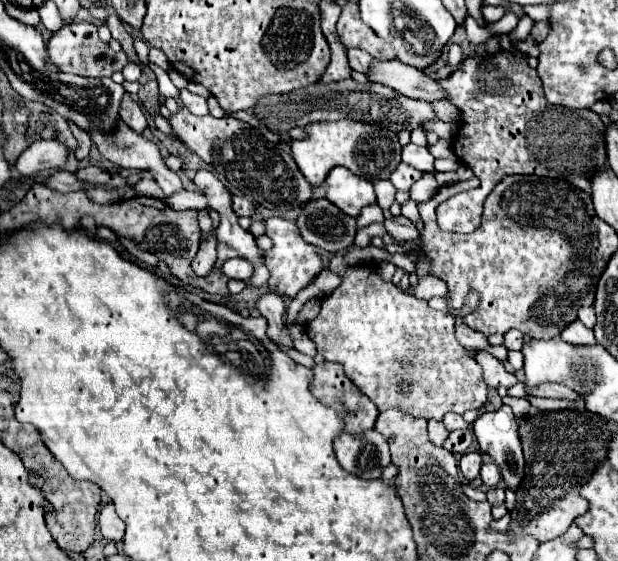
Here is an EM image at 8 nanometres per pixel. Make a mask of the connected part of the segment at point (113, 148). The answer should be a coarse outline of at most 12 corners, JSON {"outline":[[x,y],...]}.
{"outline":[[124,122],[92,134],[100,154],[122,168],[144,168],[166,204],[184,188],[158,146]]}

